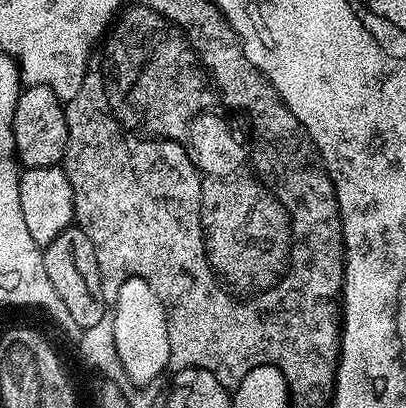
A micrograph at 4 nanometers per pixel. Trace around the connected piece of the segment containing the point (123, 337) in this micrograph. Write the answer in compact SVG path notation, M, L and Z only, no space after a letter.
M132 275L122 282L116 301L112 304L112 318L116 353L120 357L123 376L133 376L134 379L144 381L148 376L154 375L155 369L165 372L169 368L170 346L166 308L152 285L148 285L148 281Z

